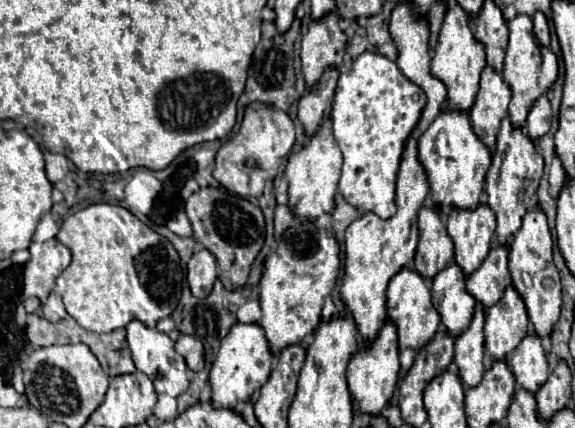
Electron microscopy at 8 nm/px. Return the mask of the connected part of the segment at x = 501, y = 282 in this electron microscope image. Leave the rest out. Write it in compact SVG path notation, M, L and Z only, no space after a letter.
M494 245L484 259L484 263L468 275L466 289L480 301L484 307L494 305L502 291L512 283L510 271L508 271L508 247L506 245Z

